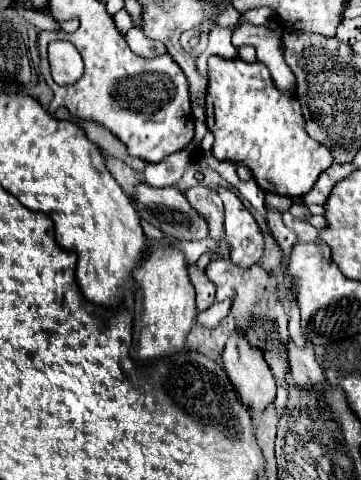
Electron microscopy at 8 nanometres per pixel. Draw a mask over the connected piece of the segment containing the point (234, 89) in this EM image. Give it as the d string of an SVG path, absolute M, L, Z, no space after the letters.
M210 56L210 82L205 100L207 128L214 134L212 154L218 160L246 164L264 192L302 198L320 174L332 166L330 148L318 144L304 128L306 120L296 100L286 98L272 82L268 68L260 62L248 64L240 58L224 60Z

